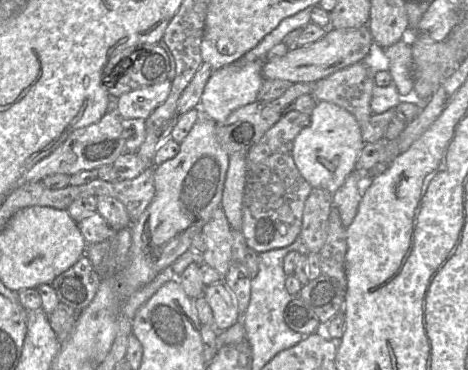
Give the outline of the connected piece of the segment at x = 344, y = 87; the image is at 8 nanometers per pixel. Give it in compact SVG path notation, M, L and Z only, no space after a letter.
M357 62L315 82L312 96L317 102L326 101L344 108L361 125L373 114L370 102L375 85L373 72L363 62Z

